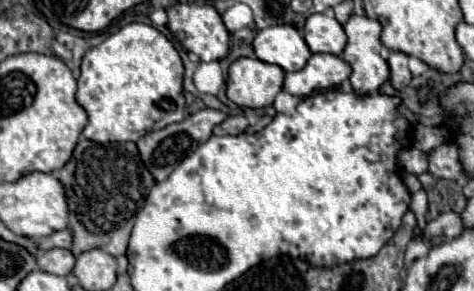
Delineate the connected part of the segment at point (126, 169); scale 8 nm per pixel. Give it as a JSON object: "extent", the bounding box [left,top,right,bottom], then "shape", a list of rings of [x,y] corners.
{"extent":[57,136,155,258],"shape":[[[81,136],[71,160],[59,170],[57,178],[65,188],[69,206],[67,228],[73,234],[71,252],[79,256],[81,252],[99,248],[115,258],[123,256],[135,224],[135,214],[141,202],[145,202],[149,188],[155,184],[139,158],[135,142],[115,142],[105,146]]]}

